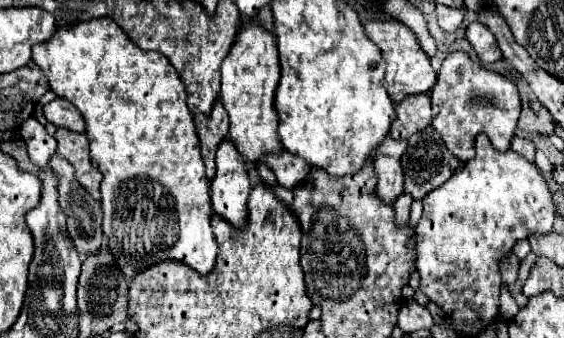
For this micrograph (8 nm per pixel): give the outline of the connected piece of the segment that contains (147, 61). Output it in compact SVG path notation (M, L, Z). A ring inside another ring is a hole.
M89 20L77 24L77 28L55 28L45 44L33 46L33 60L47 76L51 90L73 102L87 122L85 134L91 144L91 162L103 174L103 232L125 278L129 280L165 258L189 264L199 274L209 274L219 250L211 226L209 180L205 176L193 114L185 102L185 86L167 56L137 48L113 20Z

